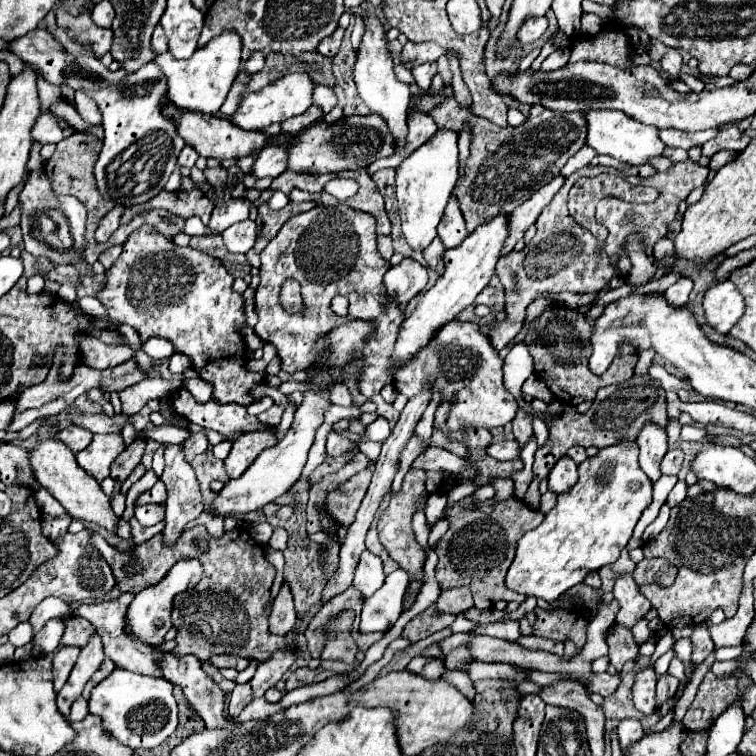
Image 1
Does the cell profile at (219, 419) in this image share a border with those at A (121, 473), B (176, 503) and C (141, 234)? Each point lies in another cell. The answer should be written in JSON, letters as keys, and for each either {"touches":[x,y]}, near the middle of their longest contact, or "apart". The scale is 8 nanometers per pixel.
{"A":"apart","B":"apart","C":{"touches":[229,401]}}

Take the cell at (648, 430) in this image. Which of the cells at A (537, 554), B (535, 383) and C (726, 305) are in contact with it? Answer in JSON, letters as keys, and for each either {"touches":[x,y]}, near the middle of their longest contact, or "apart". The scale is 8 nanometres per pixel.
{"A":{"touches":[640,465]},"B":"apart","C":"apart"}

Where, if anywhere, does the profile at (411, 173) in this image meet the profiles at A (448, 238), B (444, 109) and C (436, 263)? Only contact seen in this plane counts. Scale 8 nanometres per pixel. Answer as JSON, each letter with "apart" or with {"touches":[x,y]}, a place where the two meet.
{"A":{"touches":[441,216]},"B":{"touches":[449,128]},"C":{"touches":[428,246]}}

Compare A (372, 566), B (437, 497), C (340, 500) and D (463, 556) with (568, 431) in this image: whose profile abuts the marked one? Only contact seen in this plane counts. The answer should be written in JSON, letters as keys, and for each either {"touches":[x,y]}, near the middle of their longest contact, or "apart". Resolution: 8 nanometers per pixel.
{"A":"apart","B":"apart","C":"apart","D":{"touches":[531,507]}}

